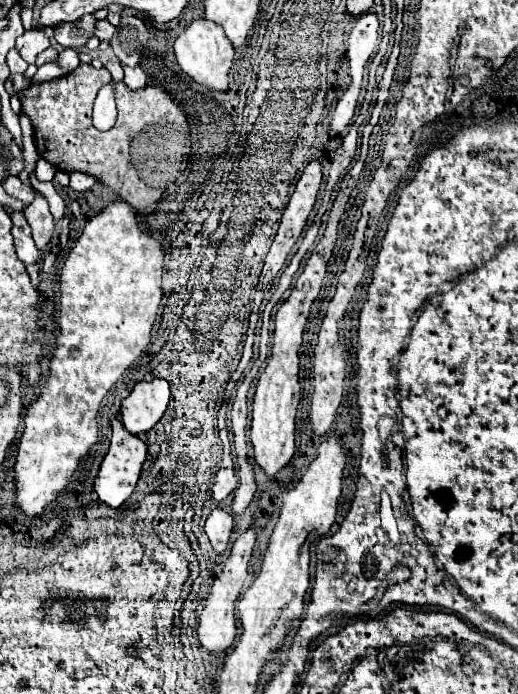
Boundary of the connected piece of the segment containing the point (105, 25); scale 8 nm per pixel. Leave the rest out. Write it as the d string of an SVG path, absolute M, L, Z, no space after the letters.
M107 19L97 20L94 36L96 36L100 41L110 42L113 34L115 34L115 28L113 28L113 25L111 25Z

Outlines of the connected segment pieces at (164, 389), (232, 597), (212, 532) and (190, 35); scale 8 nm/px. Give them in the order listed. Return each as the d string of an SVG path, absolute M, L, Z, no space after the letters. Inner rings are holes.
M163 378L135 384L131 394L121 404L123 426L135 436L149 432L163 416L169 404L169 396L169 384Z
M247 530L243 532L233 548L231 548L231 554L225 562L225 568L223 572L219 574L219 578L213 582L213 588L211 588L211 594L207 598L207 604L201 612L201 618L199 618L199 628L197 628L197 634L199 634L199 640L201 644L209 650L209 652L223 652L227 650L233 642L235 642L235 636L237 636L237 622L235 622L235 600L239 598L241 594L241 588L247 580L247 570L249 570L249 560L251 560L251 554L253 554L253 546L255 546L255 538L257 538L257 532L255 530Z
M215 508L207 522L205 522L205 532L211 540L211 546L217 550L217 552L223 552L227 548L227 542L229 542L229 536L231 536L231 528L233 528L233 516L223 510L223 508Z
M193 20L185 32L175 40L175 58L179 68L193 78L197 84L207 86L209 90L227 90L227 80L229 80L229 68L233 62L233 46L227 40L225 32L221 26L209 22L209 20Z

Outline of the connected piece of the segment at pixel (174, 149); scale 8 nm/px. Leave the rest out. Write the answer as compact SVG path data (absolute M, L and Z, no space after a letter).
M79 64L77 70L73 70L71 74L63 78L55 78L41 86L23 90L21 104L33 122L35 144L37 144L37 152L41 154L41 158L45 158L47 162L51 162L63 172L75 170L75 172L85 172L85 174L95 176L105 186L109 186L115 194L119 194L127 204L141 210L155 202L157 204L161 202L161 192L157 192L159 174L163 170L173 168L177 162L181 162L179 152L183 152L183 142L179 138L181 138L181 130L189 128L189 124L187 124L183 110L159 86L145 86L141 90L129 90L123 82L119 82L115 86L115 100L117 100L117 110L119 110L117 122L111 130L99 132L91 122L91 108L93 108L97 90L109 80L111 80L111 74L105 66L97 70L91 64Z

